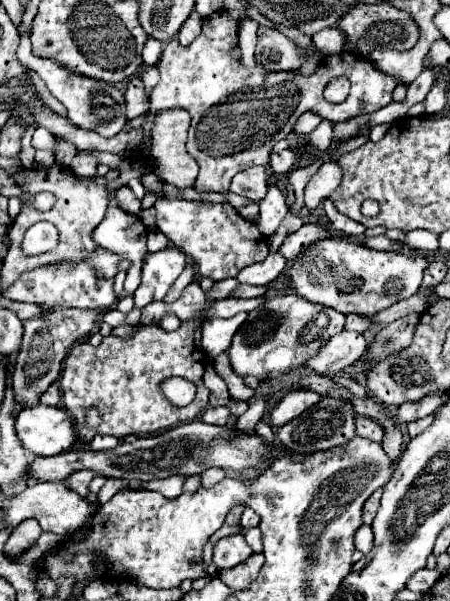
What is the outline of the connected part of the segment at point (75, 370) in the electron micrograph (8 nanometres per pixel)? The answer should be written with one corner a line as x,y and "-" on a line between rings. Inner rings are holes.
186,321
172,333
166,333
160,325
150,325
138,329
134,337
128,337
124,341
108,335
98,347
92,347
90,343
74,345
64,361
58,383
64,409
76,421
76,433
82,447
88,447
98,431
102,435
122,439
126,435
158,433
198,417
198,413
208,405
208,389
200,383
200,371
204,369
200,367
200,363
204,363
204,359
206,355
200,347
200,321
-
174,375
188,379
198,387
196,399
188,407
172,407
158,389
158,383
162,379
-
88,407
100,409
102,423
96,431
90,431
84,425
84,411

